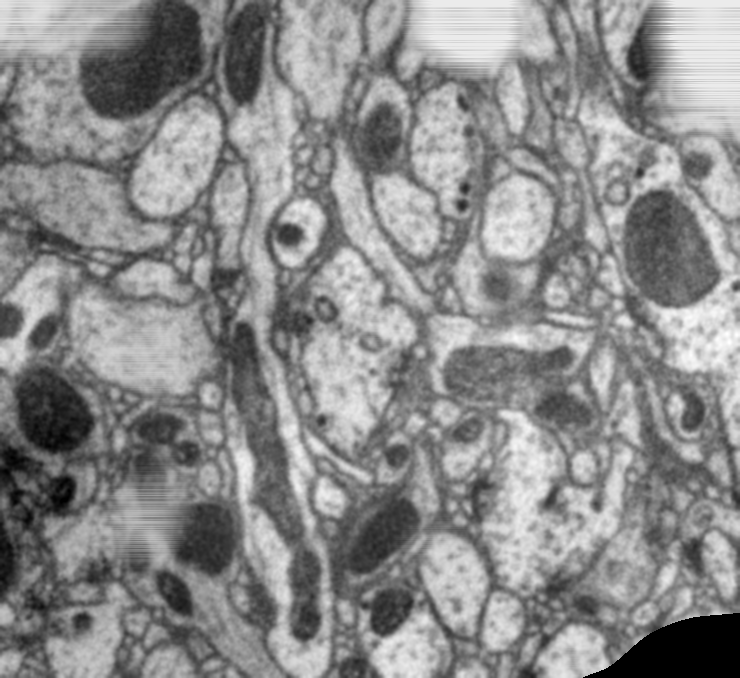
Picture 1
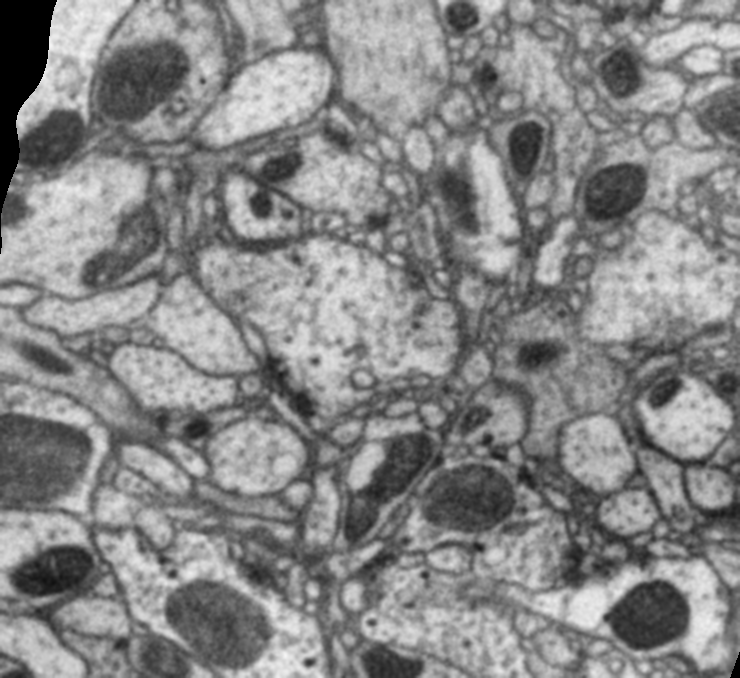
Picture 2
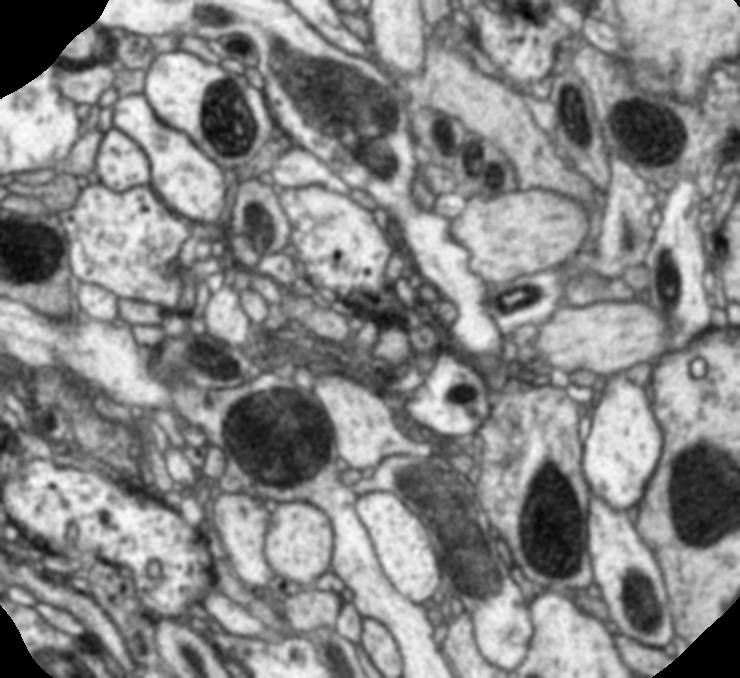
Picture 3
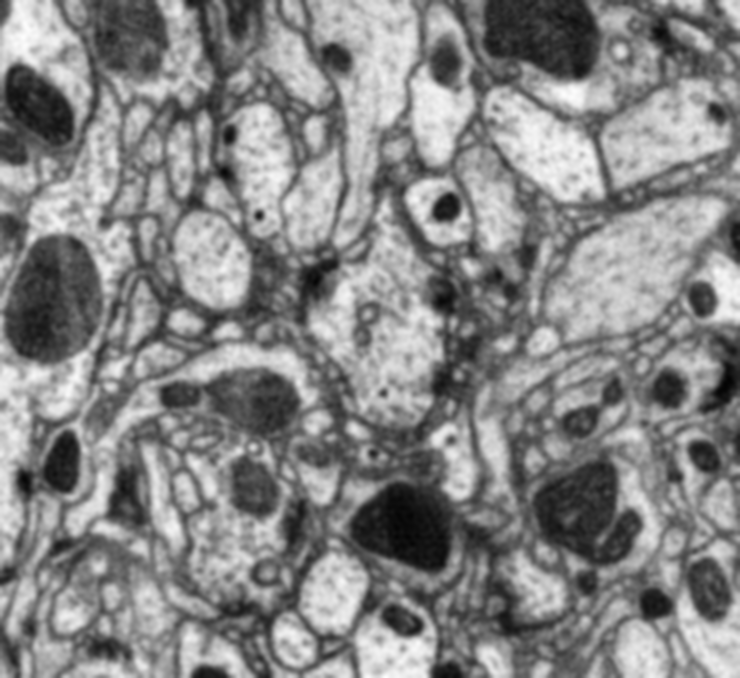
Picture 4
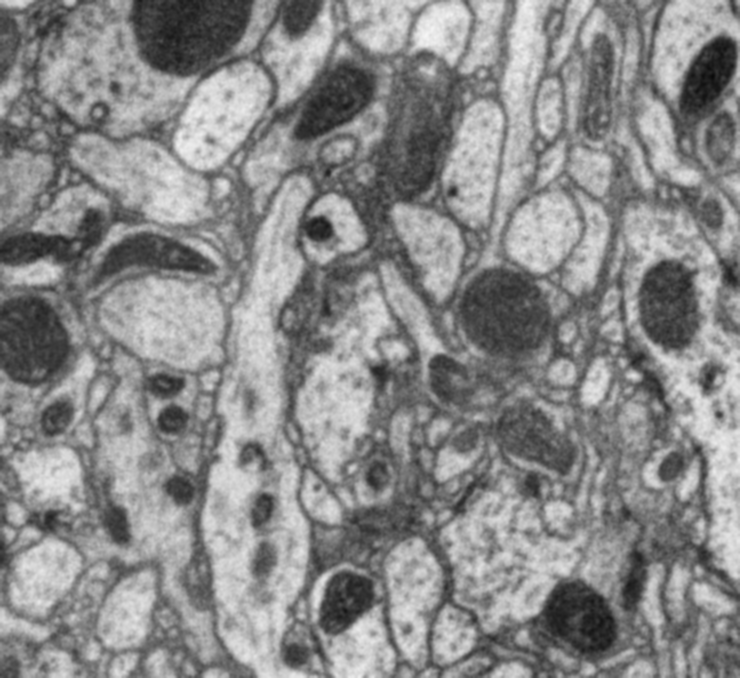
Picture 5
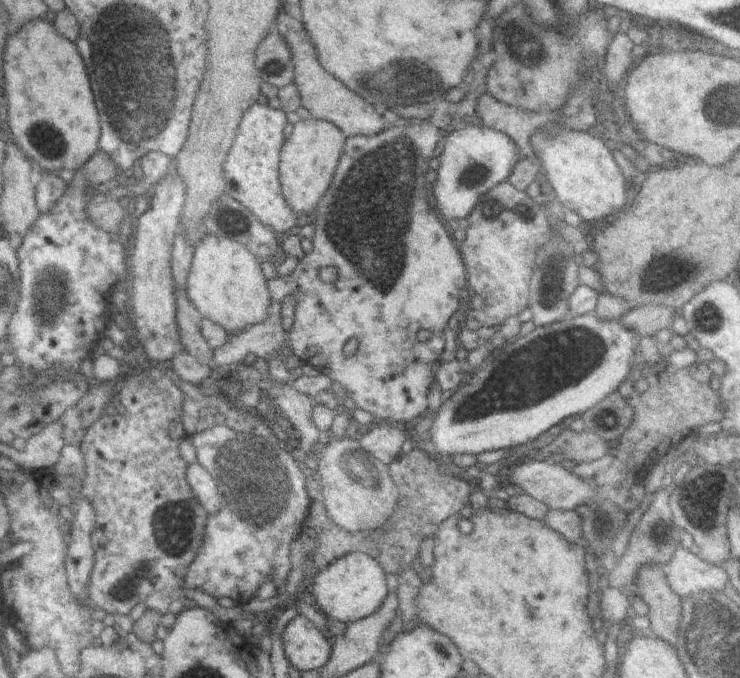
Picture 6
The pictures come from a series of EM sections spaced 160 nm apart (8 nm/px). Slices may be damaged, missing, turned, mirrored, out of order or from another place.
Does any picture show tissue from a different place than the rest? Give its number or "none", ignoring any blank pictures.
none

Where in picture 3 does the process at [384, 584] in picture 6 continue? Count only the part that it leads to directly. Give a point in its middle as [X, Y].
[193, 184]

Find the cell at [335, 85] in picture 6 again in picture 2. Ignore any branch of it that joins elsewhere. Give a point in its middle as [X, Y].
[116, 306]

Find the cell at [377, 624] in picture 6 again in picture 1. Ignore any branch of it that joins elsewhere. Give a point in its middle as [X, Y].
[470, 677]

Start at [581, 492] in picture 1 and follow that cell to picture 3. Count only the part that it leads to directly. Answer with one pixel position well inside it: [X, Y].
[123, 240]

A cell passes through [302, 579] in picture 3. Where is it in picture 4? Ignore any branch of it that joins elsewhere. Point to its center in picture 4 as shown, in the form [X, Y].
[215, 268]

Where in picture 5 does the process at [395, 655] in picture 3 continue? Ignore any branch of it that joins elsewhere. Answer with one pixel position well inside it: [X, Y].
[548, 109]

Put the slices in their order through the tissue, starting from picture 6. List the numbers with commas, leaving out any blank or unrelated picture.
6, 2, 4, 1, 5, 3

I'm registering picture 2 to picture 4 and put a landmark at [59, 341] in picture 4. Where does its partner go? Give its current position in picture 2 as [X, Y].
[263, 631]

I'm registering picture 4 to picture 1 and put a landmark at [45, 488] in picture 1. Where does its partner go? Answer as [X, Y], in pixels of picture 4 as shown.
[715, 429]

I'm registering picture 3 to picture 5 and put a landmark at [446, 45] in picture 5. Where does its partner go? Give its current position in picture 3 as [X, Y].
[488, 618]

